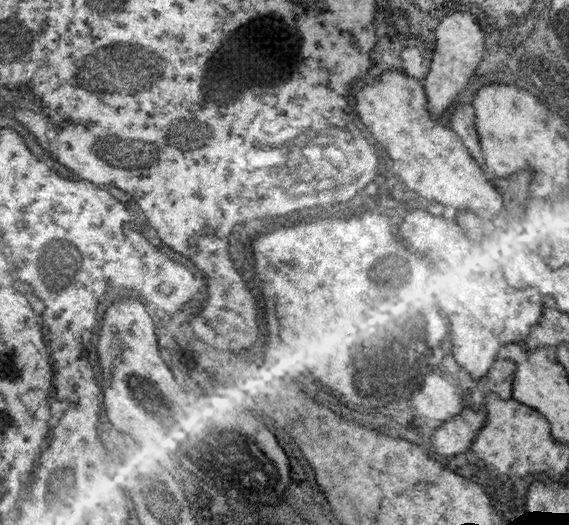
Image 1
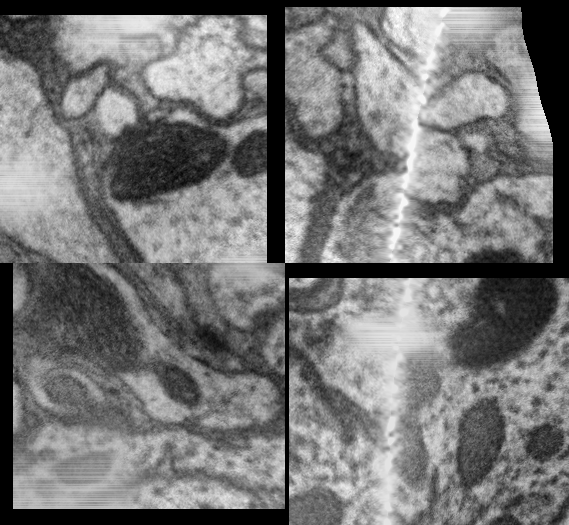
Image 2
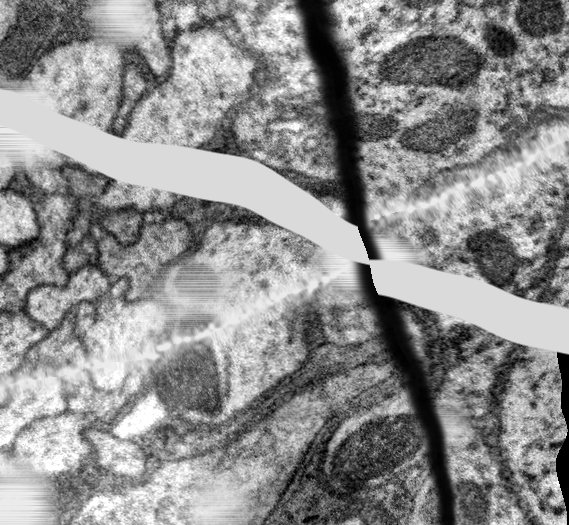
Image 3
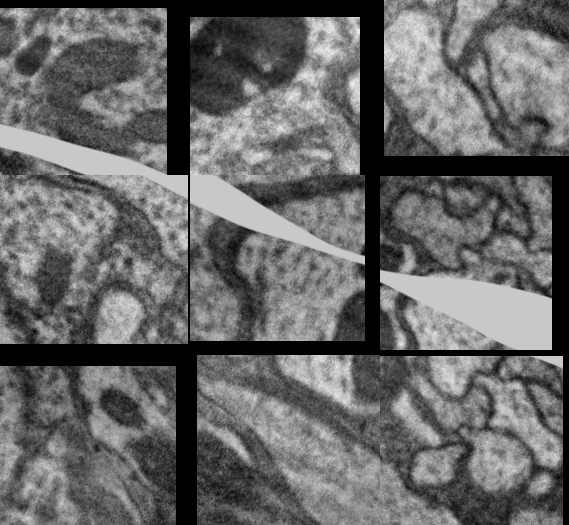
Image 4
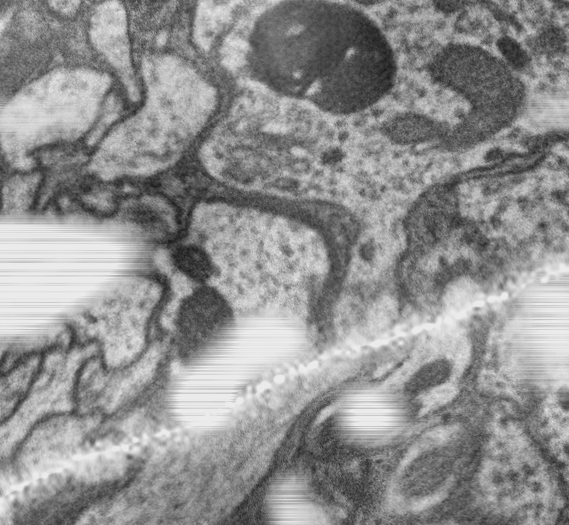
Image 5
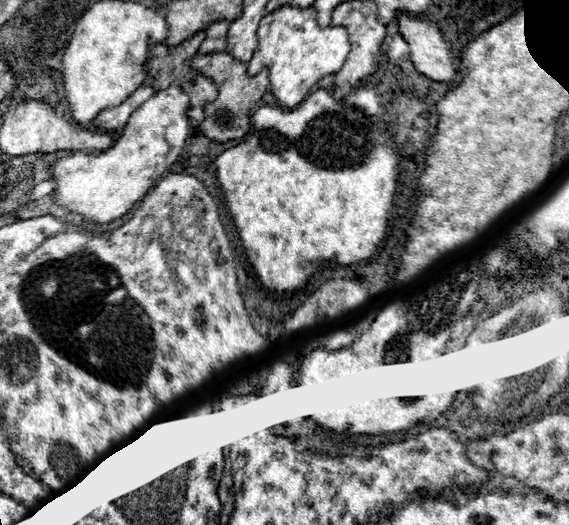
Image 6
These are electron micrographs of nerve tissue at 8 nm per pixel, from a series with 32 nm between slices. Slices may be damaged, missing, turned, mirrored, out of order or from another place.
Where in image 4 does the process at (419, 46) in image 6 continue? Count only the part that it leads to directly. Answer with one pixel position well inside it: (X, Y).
(440, 467)

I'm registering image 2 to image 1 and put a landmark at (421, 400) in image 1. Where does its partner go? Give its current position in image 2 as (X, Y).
(111, 128)

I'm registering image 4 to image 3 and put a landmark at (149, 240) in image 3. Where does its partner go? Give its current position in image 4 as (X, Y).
(437, 214)

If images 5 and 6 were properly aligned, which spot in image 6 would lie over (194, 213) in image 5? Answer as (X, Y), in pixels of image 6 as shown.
(227, 153)

